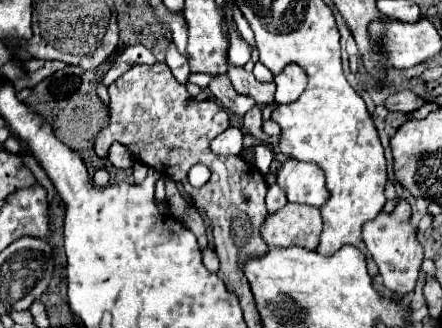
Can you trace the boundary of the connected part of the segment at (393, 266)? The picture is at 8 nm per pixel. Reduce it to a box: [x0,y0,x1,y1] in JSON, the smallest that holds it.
[363,200,423,298]

